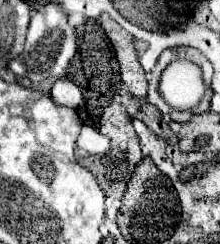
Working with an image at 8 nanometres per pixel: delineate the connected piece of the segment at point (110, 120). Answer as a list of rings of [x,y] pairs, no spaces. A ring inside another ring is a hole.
[[[111,103],[111,105],[105,107],[105,111],[101,115],[99,131],[111,139],[111,147],[109,147],[107,155],[91,155],[91,157],[85,157],[85,159],[81,159],[81,165],[87,167],[95,175],[99,187],[105,191],[107,197],[121,199],[123,193],[125,193],[125,187],[127,187],[127,183],[129,183],[129,179],[133,175],[135,165],[143,159],[141,147],[139,147],[139,137],[137,137],[135,129],[133,129],[131,117],[117,103]]]

